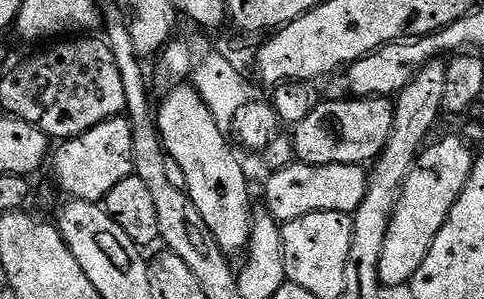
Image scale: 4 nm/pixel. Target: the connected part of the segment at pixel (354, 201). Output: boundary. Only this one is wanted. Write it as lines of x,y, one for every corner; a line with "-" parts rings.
292,163
276,170
265,185
265,201
268,212
279,223
294,221
315,211
339,211
353,214
363,203
369,187
368,172
360,165
306,165

